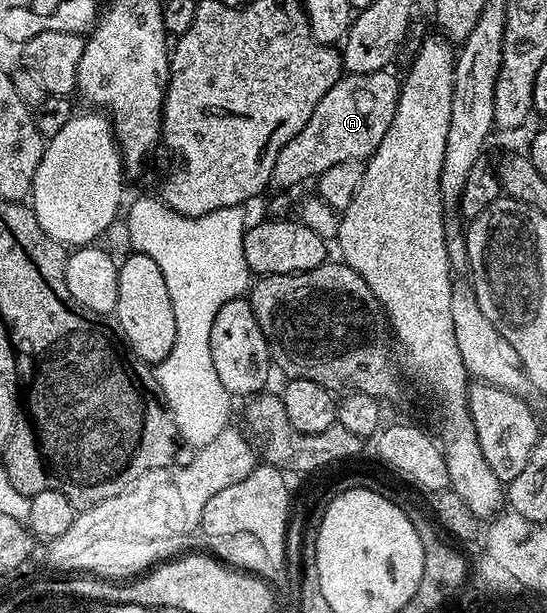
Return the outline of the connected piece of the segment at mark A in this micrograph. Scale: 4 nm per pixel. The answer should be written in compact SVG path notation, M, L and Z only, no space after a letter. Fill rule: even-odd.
M384 69L369 74L349 73L340 76L333 88L317 103L313 116L309 117L300 133L290 138L281 152L277 153L276 164L270 175L270 188L283 191L311 178L319 178L326 169L331 169L341 161L370 158L392 124L399 101L401 81L391 73Z

